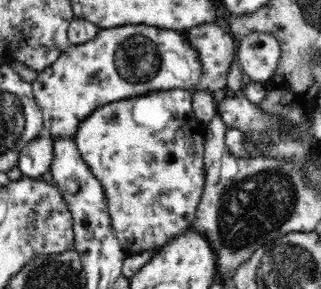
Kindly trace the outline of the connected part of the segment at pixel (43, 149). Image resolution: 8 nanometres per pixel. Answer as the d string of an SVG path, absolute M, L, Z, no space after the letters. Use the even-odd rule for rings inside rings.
M41 135L28 142L19 153L17 166L24 176L40 178L49 176L52 165L54 137Z

